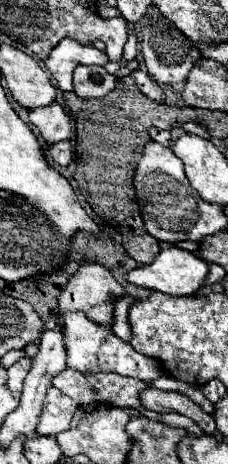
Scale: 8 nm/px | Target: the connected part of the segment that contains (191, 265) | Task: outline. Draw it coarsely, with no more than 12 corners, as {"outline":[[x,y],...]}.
{"outline":[[176,246],[130,270],[130,284],[194,296],[208,276],[198,254]]}

